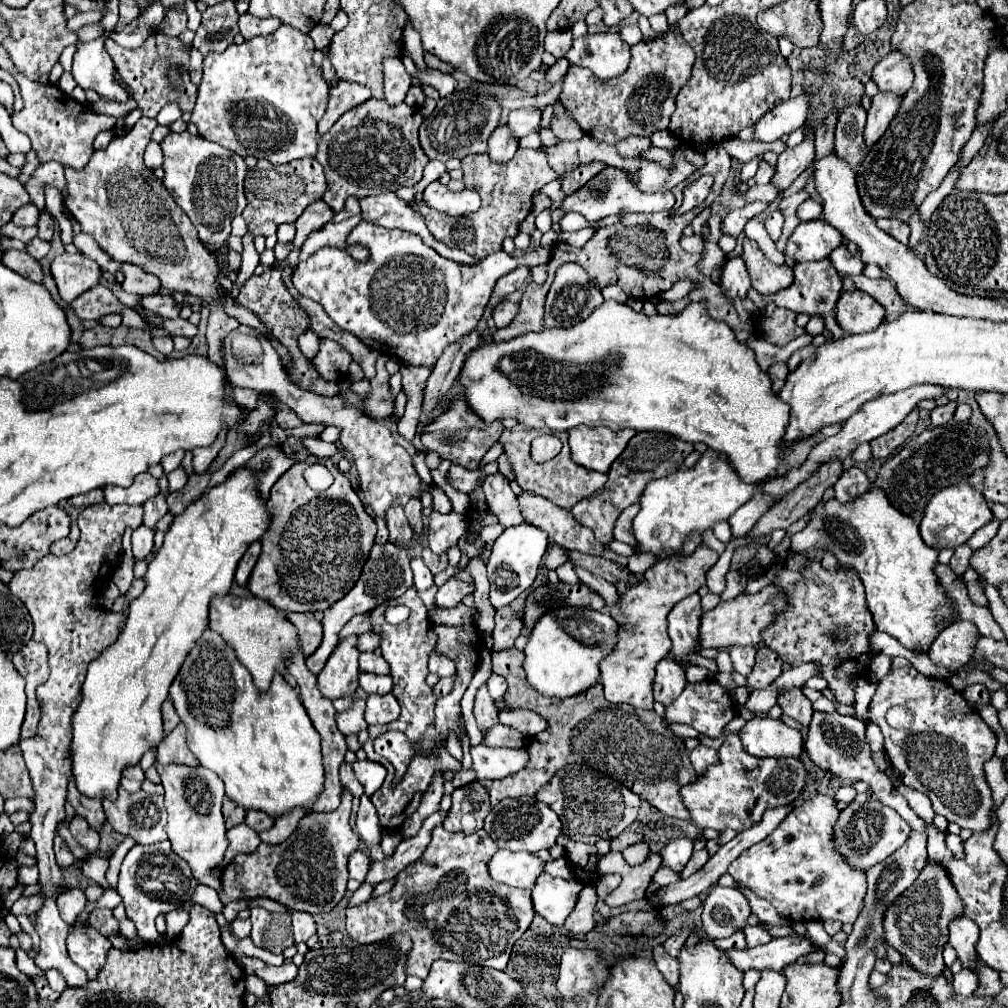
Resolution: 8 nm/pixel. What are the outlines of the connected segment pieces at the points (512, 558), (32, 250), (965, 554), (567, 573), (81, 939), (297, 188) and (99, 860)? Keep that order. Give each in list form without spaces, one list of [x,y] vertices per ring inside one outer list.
[[[531,524],[511,526],[495,540],[491,558],[487,562],[487,576],[491,582],[489,602],[493,608],[503,608],[511,604],[521,592],[525,592],[533,584],[545,550],[547,550],[547,534]]]
[[[33,238],[33,240],[27,244],[27,252],[29,252],[35,260],[41,260],[41,258],[49,252],[49,246],[51,246],[51,244],[43,242],[41,238]]]
[[[967,544],[955,548],[955,554],[953,554],[951,564],[949,564],[951,570],[953,570],[955,574],[963,574],[963,572],[967,570],[967,566],[969,566],[969,558],[971,558],[971,554],[973,554],[973,550],[971,550]]]
[[[567,562],[567,564],[559,566],[555,572],[557,572],[559,580],[561,580],[561,582],[565,582],[565,584],[577,584],[577,582],[579,582],[579,578],[577,578],[577,574],[575,574],[575,570],[573,570],[571,562]]]
[[[83,924],[81,928],[73,928],[67,936],[67,950],[71,960],[77,966],[81,966],[91,980],[103,968],[109,948],[111,942],[89,924]]]
[[[315,158],[295,160],[285,166],[273,166],[267,160],[259,160],[255,168],[247,172],[245,178],[245,194],[247,208],[243,210],[243,218],[253,236],[271,236],[277,232],[279,224],[295,222],[301,212],[315,200],[323,196],[327,188],[323,166]]]
[[[93,854],[92,859],[89,857],[81,864],[83,874],[105,890],[110,888],[105,877],[108,867],[109,860],[97,854]]]

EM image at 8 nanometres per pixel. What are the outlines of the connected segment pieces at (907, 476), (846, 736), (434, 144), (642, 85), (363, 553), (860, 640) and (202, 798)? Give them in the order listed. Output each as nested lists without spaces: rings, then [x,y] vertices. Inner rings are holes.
[[[949,422],[945,426],[925,430],[909,440],[901,452],[881,466],[875,484],[887,494],[891,506],[913,520],[921,520],[927,502],[937,490],[957,484],[957,480],[967,480],[975,470],[987,466],[989,456],[991,446],[983,428],[969,422]]]
[[[813,712],[813,720],[811,720],[809,728],[807,728],[807,738],[803,740],[803,748],[805,748],[807,756],[809,756],[809,760],[819,770],[831,772],[833,776],[839,776],[839,778],[849,780],[849,782],[857,782],[857,780],[867,782],[879,802],[893,808],[913,830],[925,830],[925,822],[919,816],[915,816],[915,812],[907,806],[907,800],[895,790],[889,776],[885,772],[881,772],[873,764],[869,740],[865,736],[865,722],[861,718],[857,718],[857,716],[841,716],[837,712],[833,712],[833,714],[829,714],[829,712]]]
[[[459,88],[451,96],[437,102],[433,114],[427,116],[419,128],[419,140],[429,160],[439,158],[441,162],[447,162],[451,158],[465,158],[469,154],[487,152],[487,140],[499,126],[499,120],[501,102],[495,98],[495,94],[487,94],[487,90],[481,88],[469,88],[467,94],[467,90]]]
[[[667,30],[665,34],[631,46],[629,68],[613,80],[599,80],[591,70],[571,64],[559,100],[581,124],[583,132],[601,142],[617,144],[627,136],[651,136],[655,130],[669,128],[669,118],[675,112],[675,98],[691,78],[693,62],[695,52],[683,36]]]
[[[309,456],[303,462],[295,462],[271,488],[267,500],[267,512],[271,514],[271,526],[261,538],[263,550],[261,556],[247,580],[247,588],[257,596],[265,598],[283,612],[325,612],[337,600],[341,600],[357,582],[363,564],[367,562],[369,550],[375,544],[377,526],[373,518],[365,512],[359,496],[351,488],[351,482],[329,458]],[[311,464],[325,464],[327,470],[335,476],[335,482],[325,492],[311,490],[303,480],[303,470]]]
[[[817,558],[807,560],[807,566],[799,572],[783,566],[773,578],[775,586],[781,586],[787,608],[763,630],[763,644],[779,654],[787,666],[801,666],[815,662],[823,666],[821,678],[827,680],[827,688],[841,704],[855,702],[853,680],[869,674],[873,660],[869,636],[875,632],[871,612],[865,602],[865,588],[851,570],[841,566],[839,570],[825,570]]]
[[[159,762],[153,764],[161,776],[161,786],[165,788],[165,808],[167,808],[167,826],[165,832],[171,840],[171,852],[183,858],[191,872],[193,878],[199,884],[211,886],[216,891],[221,889],[219,880],[213,876],[215,868],[221,868],[223,854],[229,846],[227,836],[225,836],[225,824],[223,824],[223,814],[221,814],[221,802],[225,796],[223,782],[215,776],[215,772],[197,766],[179,766],[179,764],[169,764],[163,766]]]

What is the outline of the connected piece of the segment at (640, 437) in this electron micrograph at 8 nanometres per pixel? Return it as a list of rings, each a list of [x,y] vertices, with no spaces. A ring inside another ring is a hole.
[[[637,432],[627,448],[621,452],[621,456],[611,464],[609,470],[609,480],[603,486],[603,490],[599,490],[597,494],[593,494],[589,500],[581,500],[579,504],[573,506],[571,514],[575,516],[575,520],[587,528],[593,530],[595,538],[603,544],[609,544],[613,540],[613,528],[615,522],[619,518],[619,514],[631,506],[637,504],[641,494],[643,494],[643,486],[647,486],[647,482],[655,480],[655,478],[663,478],[667,476],[667,472],[677,470],[679,464],[683,462],[683,458],[687,454],[693,452],[693,444],[683,442],[671,434],[663,434],[663,432]]]

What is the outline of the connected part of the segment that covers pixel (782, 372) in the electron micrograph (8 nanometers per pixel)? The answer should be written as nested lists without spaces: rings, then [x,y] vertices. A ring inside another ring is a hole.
[[[779,362],[779,364],[773,364],[773,366],[767,370],[767,374],[769,374],[769,376],[771,376],[771,380],[773,380],[773,390],[775,390],[775,392],[779,392],[779,390],[783,388],[785,380],[787,380],[789,368],[787,368],[787,364],[785,364],[785,362]]]

